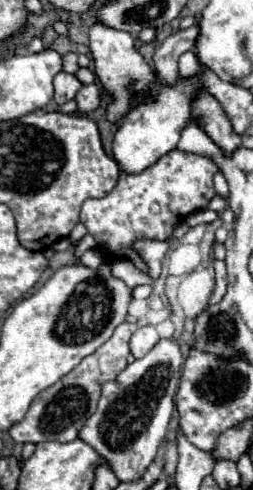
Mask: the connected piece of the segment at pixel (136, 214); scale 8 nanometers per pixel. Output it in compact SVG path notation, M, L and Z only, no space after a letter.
M173 149L143 173L121 173L115 189L107 197L87 199L81 207L81 223L107 259L129 259L139 271L147 273L149 267L145 267L145 261L133 243L141 239L165 241L171 237L175 225L179 225L189 213L205 209L215 195L213 175L217 171L219 169L211 159Z

